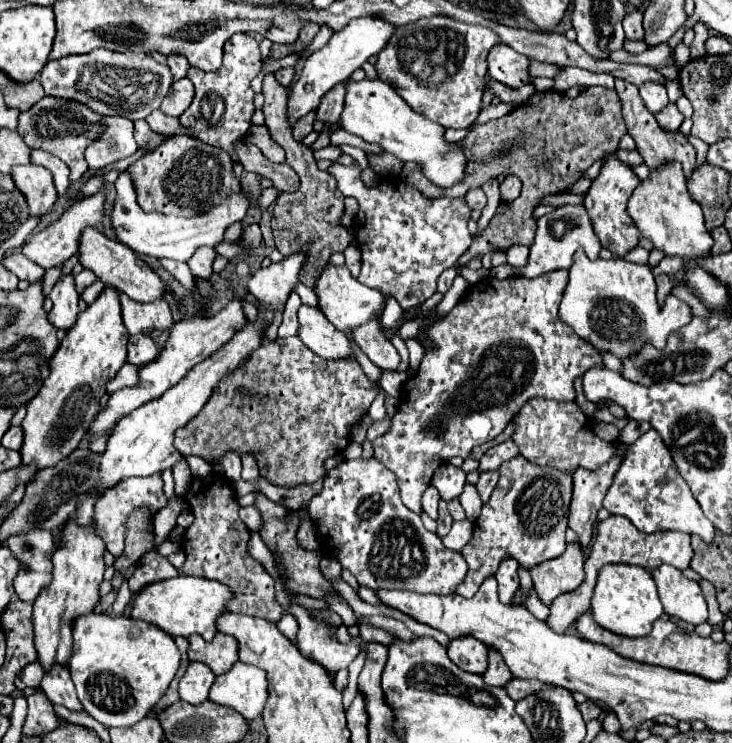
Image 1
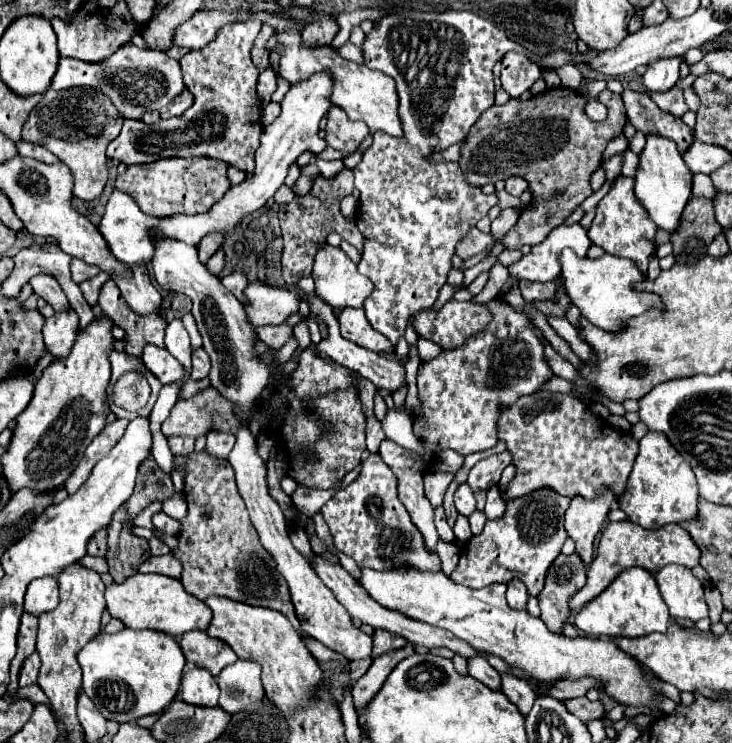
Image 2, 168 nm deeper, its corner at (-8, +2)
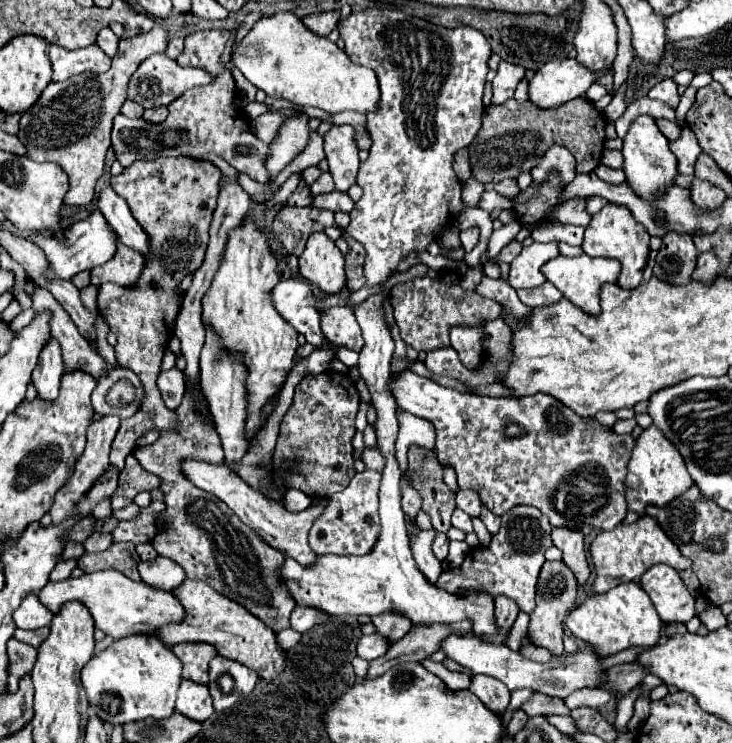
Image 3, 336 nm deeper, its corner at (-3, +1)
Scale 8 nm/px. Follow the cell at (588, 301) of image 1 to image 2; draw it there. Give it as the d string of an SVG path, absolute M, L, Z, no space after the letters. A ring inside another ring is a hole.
M565 248L561 252L561 276L565 278L567 294L571 294L581 316L601 330L621 332L627 328L631 318L637 318L647 310L655 308L663 312L663 304L657 294L635 290L635 284L643 282L645 274L627 258L615 258L611 254L603 254L601 258L579 258L571 248Z

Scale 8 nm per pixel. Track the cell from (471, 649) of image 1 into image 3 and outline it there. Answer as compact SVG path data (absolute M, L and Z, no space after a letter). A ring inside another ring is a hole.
M474 675L470 691L496 715L502 715L510 703L510 691L502 681L486 675Z

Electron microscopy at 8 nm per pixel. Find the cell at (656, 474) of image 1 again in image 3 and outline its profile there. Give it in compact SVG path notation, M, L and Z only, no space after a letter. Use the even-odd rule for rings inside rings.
M654 425L642 431L642 435L636 439L632 457L628 461L628 479L626 479L626 499L630 511L636 511L640 515L646 513L648 505L662 507L670 503L674 497L678 497L682 491L686 491L694 481L686 473L686 465L682 461L682 455L678 449L662 435L662 431Z

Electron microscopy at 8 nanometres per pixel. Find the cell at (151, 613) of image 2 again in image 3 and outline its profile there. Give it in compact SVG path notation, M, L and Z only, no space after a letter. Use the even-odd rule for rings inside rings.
M106 569L90 575L82 575L80 579L64 579L58 583L46 583L44 589L38 593L38 601L48 607L54 615L60 607L68 601L80 601L92 615L94 627L110 635L112 639L122 639L134 633L154 633L162 625L182 621L182 605L170 593L162 589L150 589L142 581L130 581L126 575L118 573L116 569Z

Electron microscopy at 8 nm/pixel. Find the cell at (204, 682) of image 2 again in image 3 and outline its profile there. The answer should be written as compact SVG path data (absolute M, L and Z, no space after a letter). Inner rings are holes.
M182 681L178 691L178 701L176 701L176 711L198 723L206 721L214 713L208 687L194 685L194 681Z

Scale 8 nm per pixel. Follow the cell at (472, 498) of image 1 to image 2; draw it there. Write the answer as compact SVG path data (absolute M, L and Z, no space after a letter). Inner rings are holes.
M473 510L473 514L469 516L471 532L473 532L473 534L479 534L479 532L483 530L485 522L487 522L487 516L485 516L485 512L481 512L481 510Z

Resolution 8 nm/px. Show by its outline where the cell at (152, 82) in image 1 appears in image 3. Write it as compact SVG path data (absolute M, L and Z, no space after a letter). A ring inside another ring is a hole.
M154 53L146 61L142 61L138 71L132 75L130 85L128 85L128 97L134 99L144 109L154 109L154 107L170 105L184 91L188 91L192 87L198 87L198 85L208 85L208 83L212 83L212 79L214 77L208 71L204 71L204 69L180 67L174 59L166 57L166 53Z

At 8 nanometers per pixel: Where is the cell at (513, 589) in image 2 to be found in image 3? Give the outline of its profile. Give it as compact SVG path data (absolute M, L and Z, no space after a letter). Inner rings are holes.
M496 597L494 617L496 617L496 629L498 631L494 635L482 635L480 641L492 643L492 645L502 645L502 641L506 639L506 633L510 631L516 615L518 615L518 607L514 607L514 601L504 599L504 597Z

